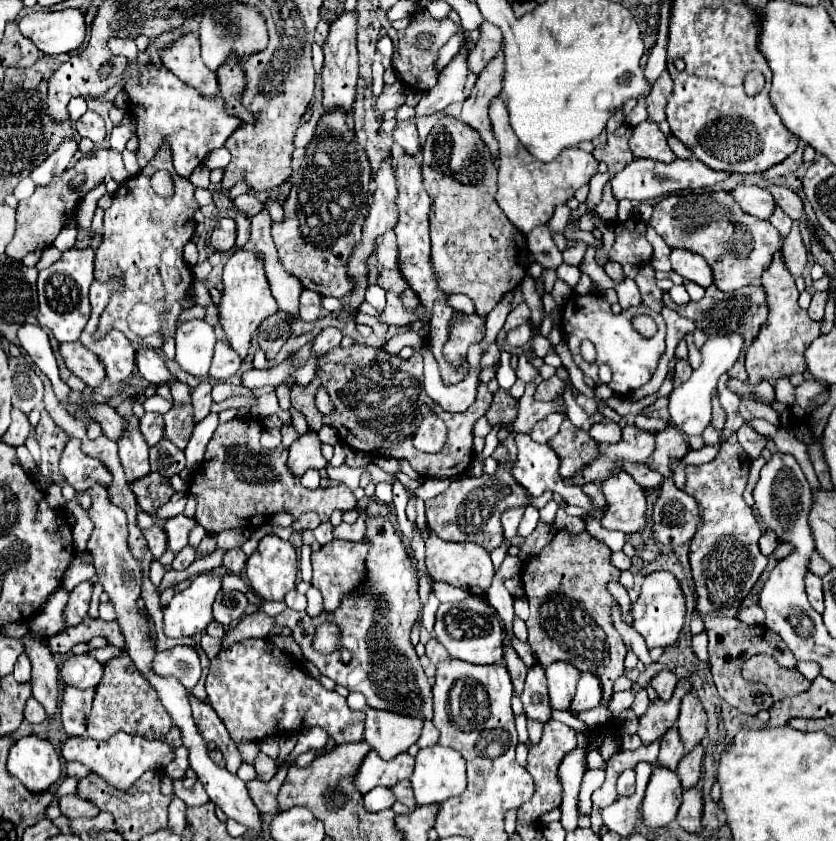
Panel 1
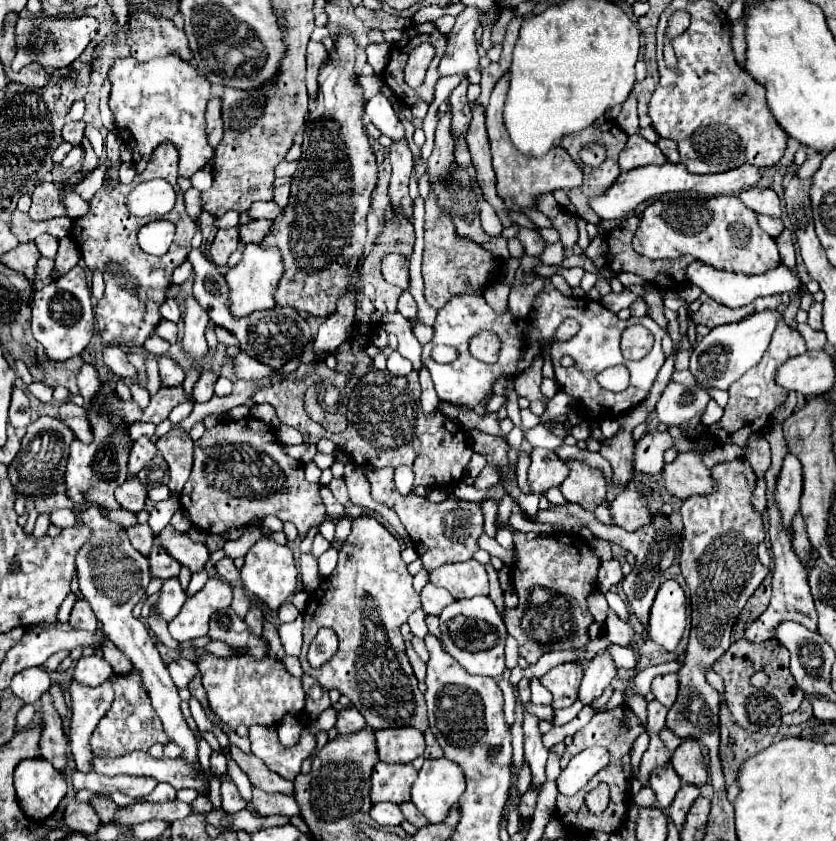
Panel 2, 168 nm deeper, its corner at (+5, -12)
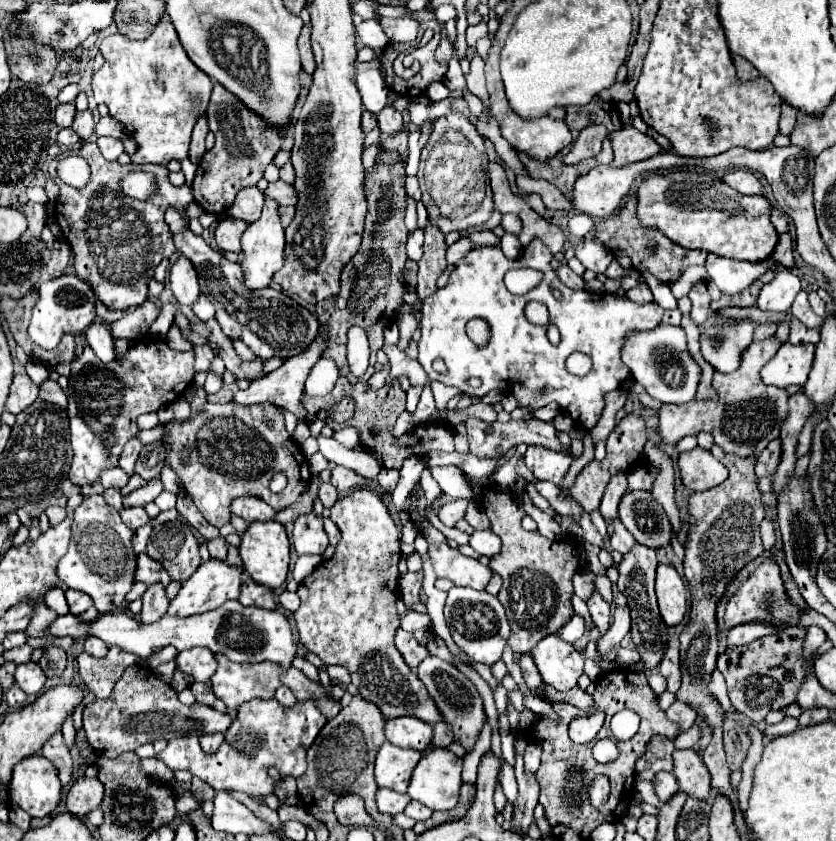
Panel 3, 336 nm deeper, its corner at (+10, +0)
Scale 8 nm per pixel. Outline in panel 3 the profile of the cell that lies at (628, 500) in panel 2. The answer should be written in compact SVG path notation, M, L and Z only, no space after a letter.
M628 492L620 502L620 520L642 546L662 550L672 540L672 524L650 492Z

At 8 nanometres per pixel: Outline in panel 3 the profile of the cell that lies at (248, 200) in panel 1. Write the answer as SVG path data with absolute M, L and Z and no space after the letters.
M278 180L274 184L268 186L266 190L266 196L274 198L276 202L280 202L282 206L288 206L288 204L296 204L298 202L298 192L292 184L286 184L284 180Z

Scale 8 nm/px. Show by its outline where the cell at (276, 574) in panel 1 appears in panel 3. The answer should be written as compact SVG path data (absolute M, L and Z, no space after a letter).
M252 522L248 530L242 534L242 542L238 546L240 558L244 562L244 570L256 580L258 584L264 584L272 590L280 588L286 582L288 576L288 562L290 562L290 544L286 530L280 522Z

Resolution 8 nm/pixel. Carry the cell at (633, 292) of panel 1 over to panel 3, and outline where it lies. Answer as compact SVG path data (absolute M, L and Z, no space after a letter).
M638 284L636 288L628 290L628 292L626 292L626 296L628 296L628 298L632 298L634 302L638 302L638 304L652 302L652 292L650 292L650 288L648 288L646 284Z

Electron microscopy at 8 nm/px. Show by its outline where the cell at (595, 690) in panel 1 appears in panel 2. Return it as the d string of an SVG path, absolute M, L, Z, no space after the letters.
M599 652L585 668L585 676L579 686L579 702L583 706L591 706L601 692L611 684L615 678L615 662L607 652Z

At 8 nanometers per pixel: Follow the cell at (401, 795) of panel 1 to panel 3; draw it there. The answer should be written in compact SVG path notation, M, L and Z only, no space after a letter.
M412 800L412 802L406 806L404 814L406 814L406 816L410 816L410 818L414 818L414 820L428 820L428 818L432 816L432 810L430 810L430 808L426 808L424 804L420 804L420 802Z

